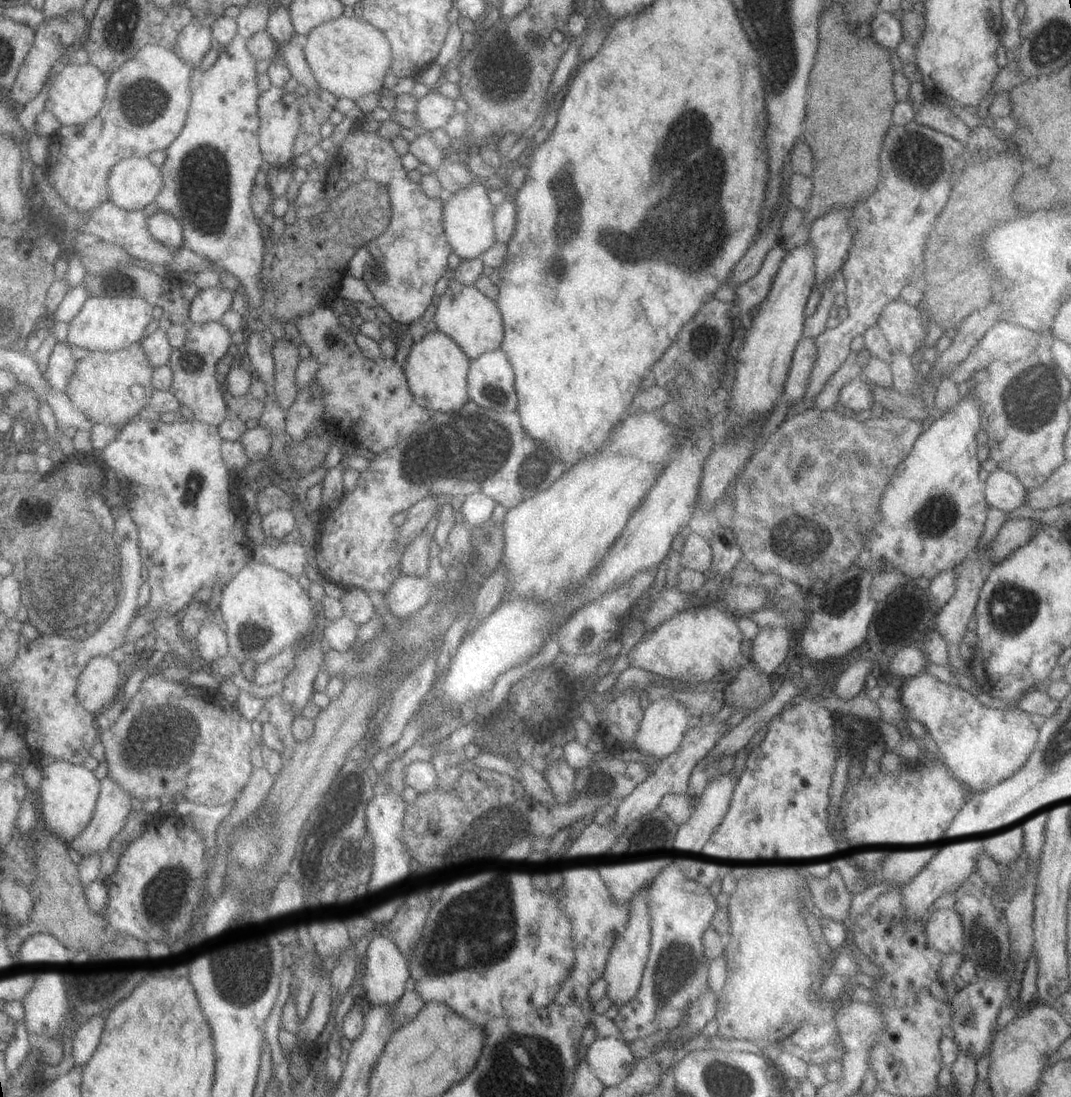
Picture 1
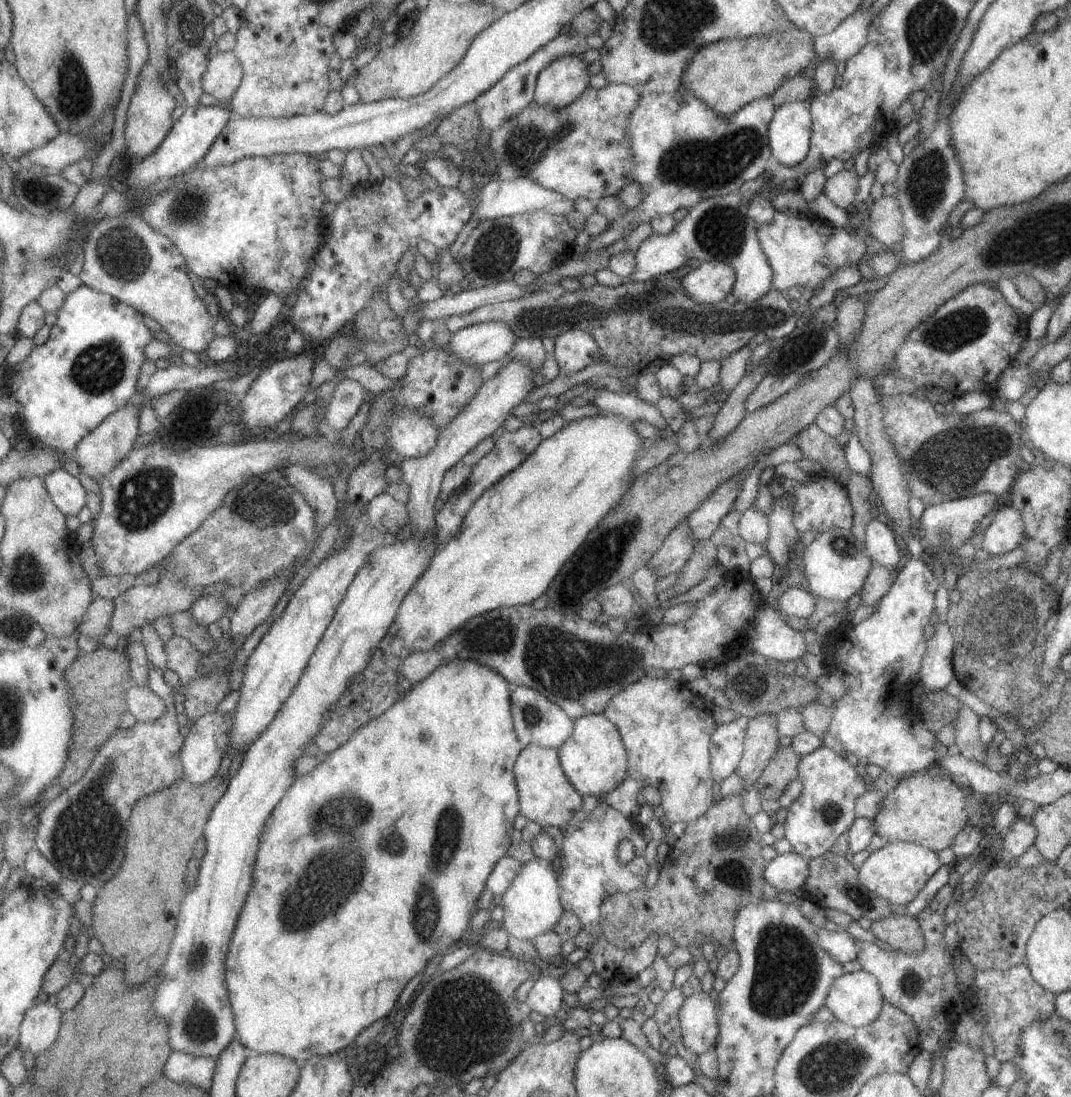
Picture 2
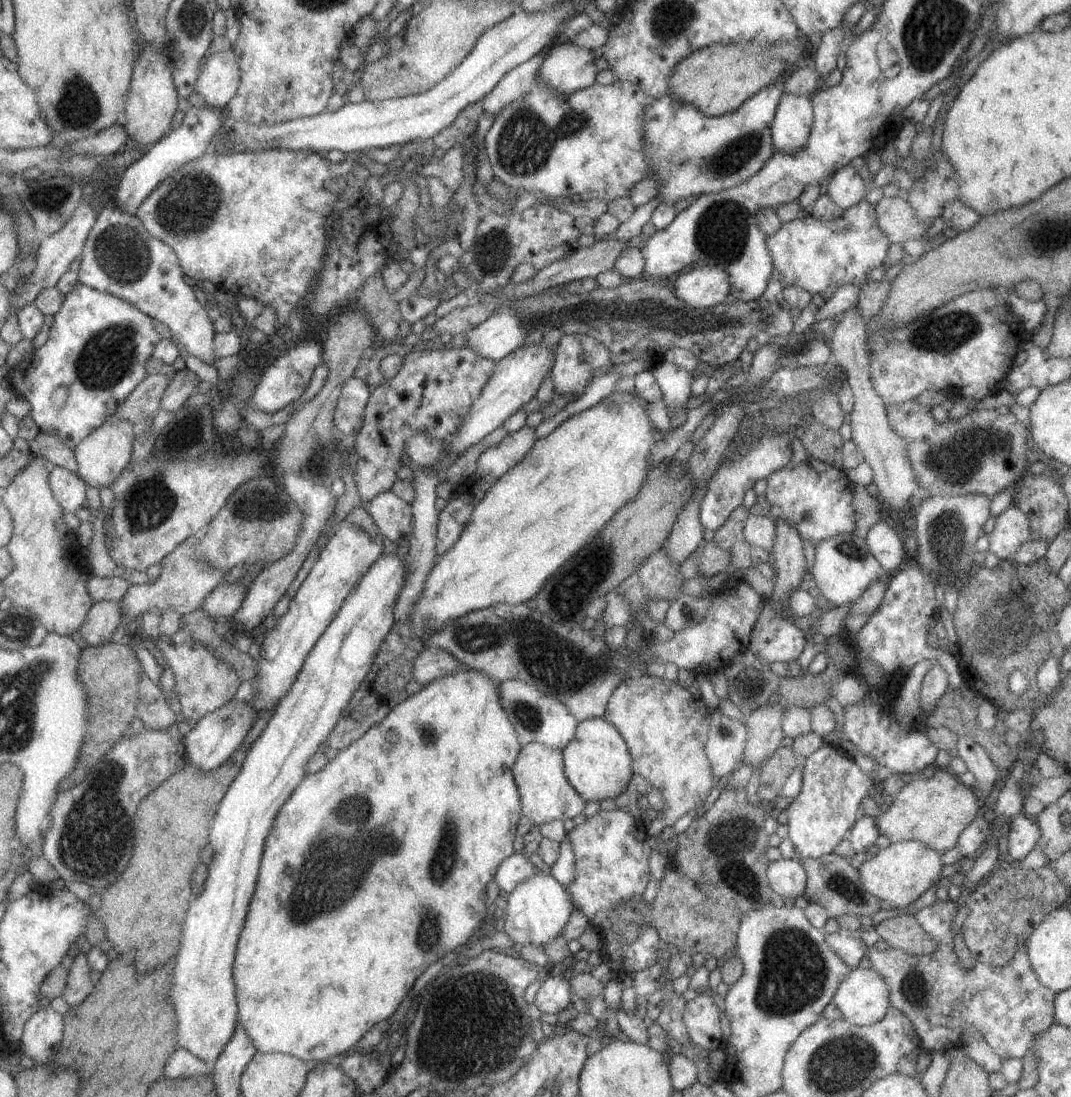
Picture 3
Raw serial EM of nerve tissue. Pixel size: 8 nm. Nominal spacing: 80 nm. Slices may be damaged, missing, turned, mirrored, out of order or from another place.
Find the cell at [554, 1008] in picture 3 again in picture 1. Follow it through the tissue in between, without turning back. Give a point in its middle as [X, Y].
[434, 110]

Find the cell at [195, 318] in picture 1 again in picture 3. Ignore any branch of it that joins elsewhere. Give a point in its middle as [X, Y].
[787, 878]

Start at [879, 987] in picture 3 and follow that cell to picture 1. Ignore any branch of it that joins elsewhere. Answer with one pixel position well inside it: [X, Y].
[135, 181]

